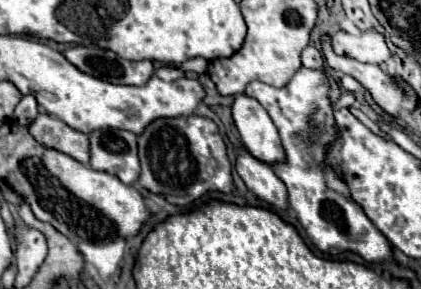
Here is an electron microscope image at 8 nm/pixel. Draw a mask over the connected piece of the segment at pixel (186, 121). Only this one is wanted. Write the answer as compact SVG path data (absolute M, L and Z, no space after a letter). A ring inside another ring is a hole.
M207 117L155 119L137 137L137 145L141 161L139 185L151 193L163 195L177 207L187 207L211 191L231 193L235 187L225 141L217 125Z

